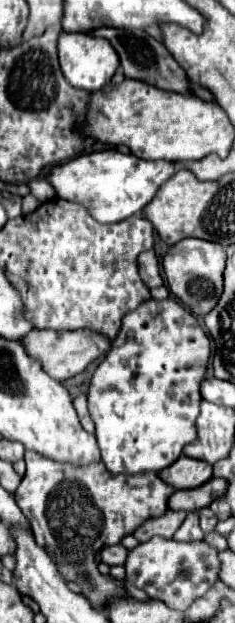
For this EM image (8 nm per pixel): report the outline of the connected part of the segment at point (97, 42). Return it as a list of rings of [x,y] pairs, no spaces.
[[[63,32],[57,40],[57,50],[59,50],[61,72],[73,88],[97,92],[99,88],[103,88],[111,80],[111,76],[119,68],[119,56],[105,38],[93,38],[83,32],[73,32],[73,34]]]

